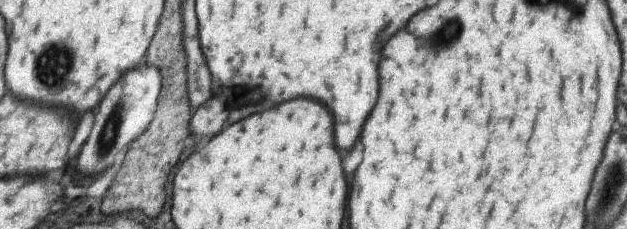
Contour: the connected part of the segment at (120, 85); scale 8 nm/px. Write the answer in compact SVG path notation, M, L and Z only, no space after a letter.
M138 65L134 71L128 71L114 83L114 87L104 95L94 129L82 147L78 167L86 175L96 175L112 165L114 157L124 149L128 143L132 143L140 134L146 131L151 124L157 110L157 101L161 92L161 73L156 66Z

